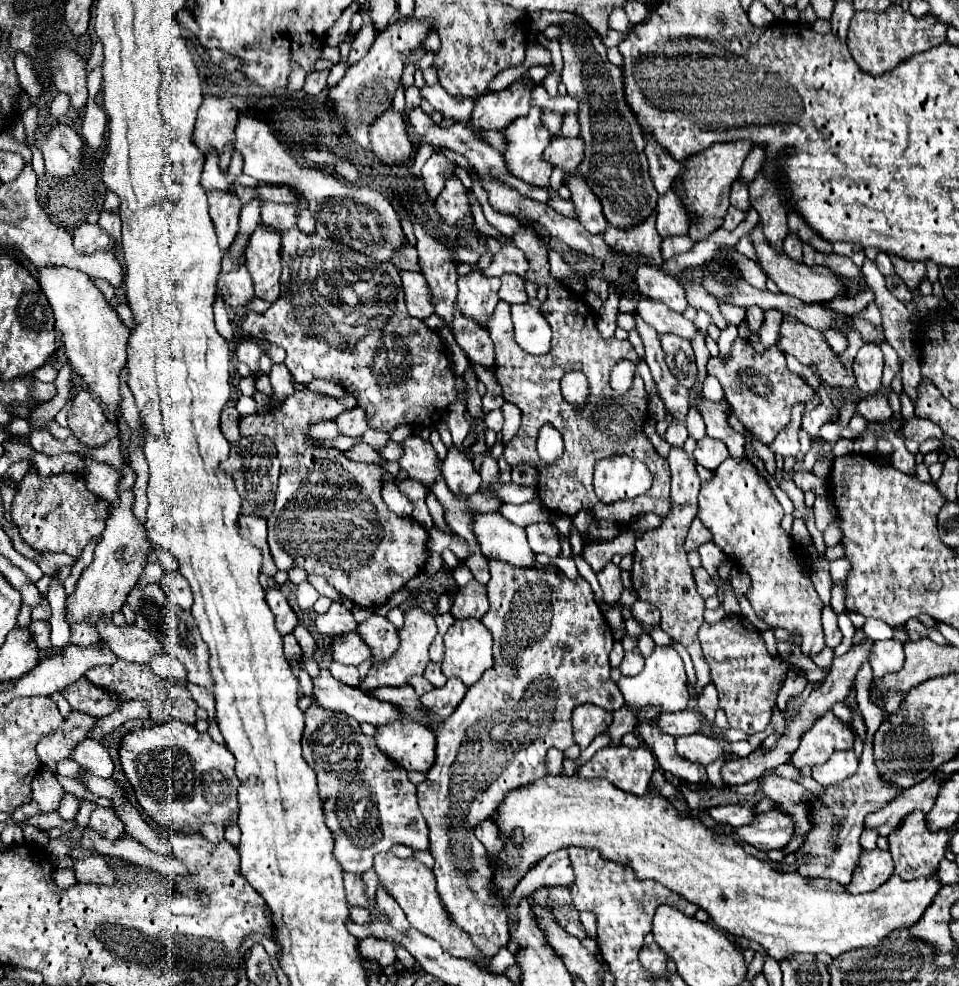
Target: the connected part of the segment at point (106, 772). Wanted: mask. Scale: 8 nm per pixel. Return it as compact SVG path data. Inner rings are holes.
M89 738L81 740L69 758L99 778L111 778L113 774L113 762L109 752L105 750L103 744L95 740L89 740Z

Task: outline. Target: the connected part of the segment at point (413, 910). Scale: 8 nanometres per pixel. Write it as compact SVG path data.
M383 852L383 854L377 854L375 856L375 862L373 862L373 868L379 876L379 882L381 886L391 892L391 896L399 902L399 906L403 908L409 924L413 928L417 928L419 932L427 934L429 938L437 940L443 950L447 950L451 956L455 958L465 958L465 960L471 960L473 964L477 964L481 970L489 970L489 964L491 964L491 958L485 956L473 942L471 938L465 934L465 930L461 930L459 926L455 926L455 922L451 920L449 912L445 910L443 902L441 902L441 896L435 888L435 876L433 872L421 864L419 860L415 858L409 858L409 860L401 860L397 858L393 852Z

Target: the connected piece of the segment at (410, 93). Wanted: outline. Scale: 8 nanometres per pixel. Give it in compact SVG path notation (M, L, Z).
M411 86L411 88L407 88L407 90L405 91L406 104L403 111L403 114L405 115L404 117L406 123L410 124L409 114L414 107L420 105L421 100L422 98L420 96L420 92L419 90L417 90L417 88L415 88L415 86Z

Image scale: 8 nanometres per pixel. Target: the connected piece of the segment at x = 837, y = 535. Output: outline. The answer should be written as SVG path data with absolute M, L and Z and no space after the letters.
M831 522L831 524L827 526L827 530L825 530L825 534L823 534L823 540L825 540L825 546L827 546L827 548L839 544L839 540L841 540L841 530L839 530L837 522Z

